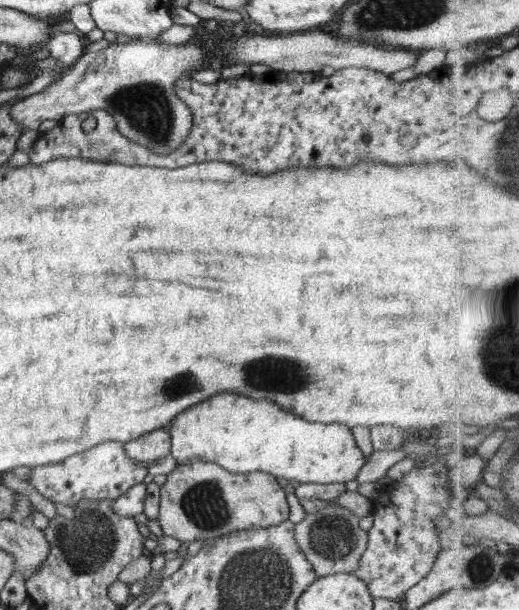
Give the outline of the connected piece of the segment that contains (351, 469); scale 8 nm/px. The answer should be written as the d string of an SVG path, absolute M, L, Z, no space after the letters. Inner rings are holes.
M217 394L205 402L198 402L173 417L168 428L171 437L170 452L177 465L187 465L193 460L212 462L227 468L232 473L255 471L272 474L276 478L297 480L300 483L331 484L355 480L363 468L365 457L353 438L351 428L339 423L322 423L299 418L268 400L243 398L239 394Z

